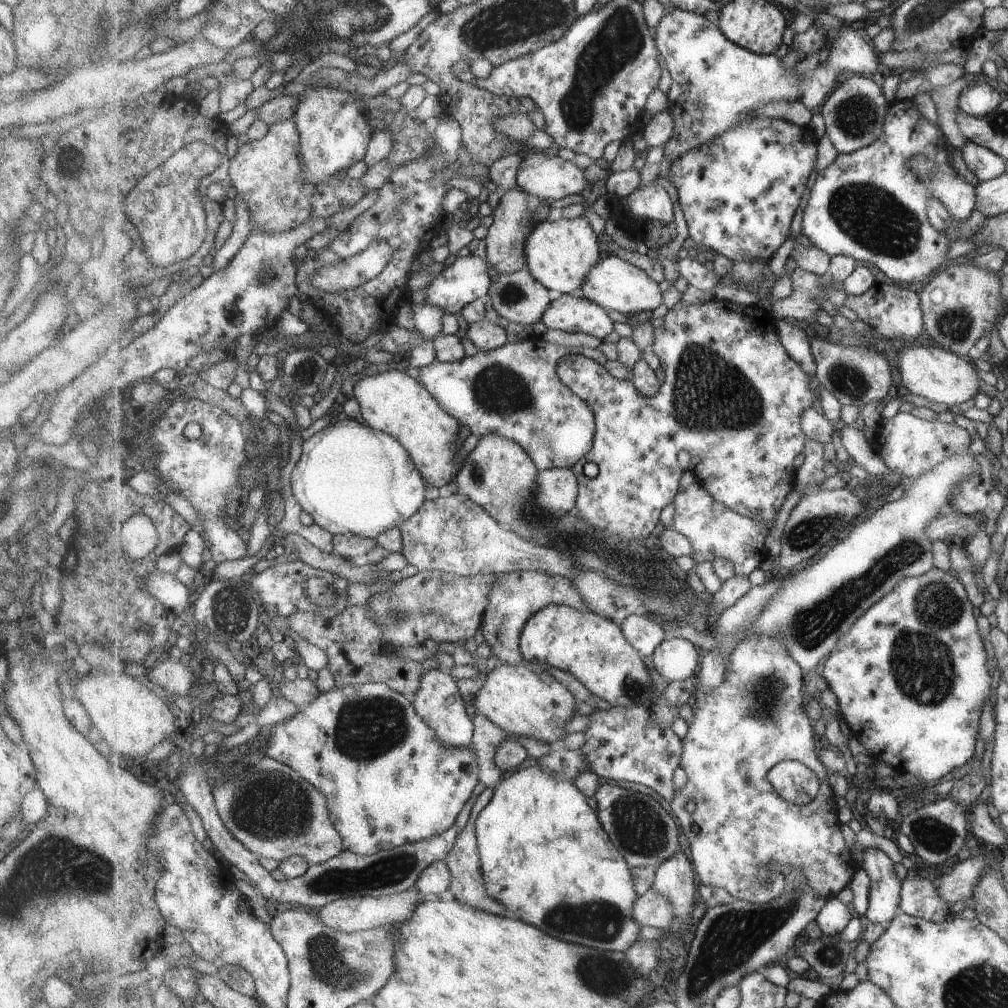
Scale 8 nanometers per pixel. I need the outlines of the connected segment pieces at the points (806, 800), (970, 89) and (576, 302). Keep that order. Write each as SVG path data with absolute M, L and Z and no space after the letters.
M784 761L769 774L777 791L791 803L809 805L820 793L820 776L800 761Z
M988 82L965 87L960 95L960 110L978 118L989 117L1004 102L1004 96Z
M557 295L542 321L548 328L566 332L584 332L600 340L614 332L614 320L609 310L584 295Z

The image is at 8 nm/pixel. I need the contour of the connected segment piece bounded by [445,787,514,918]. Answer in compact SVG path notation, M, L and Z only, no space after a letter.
M488 787L477 798L477 802L474 805L470 819L468 820L468 824L459 834L454 850L450 852L445 861L448 863L448 866L451 868L453 874L451 892L456 898L460 899L463 903L480 909L481 911L488 911L495 915L513 918L514 916L509 908L505 904L502 904L498 899L495 899L487 890L484 866L479 847L479 836L477 833L477 820L480 818L482 811L492 802L492 800L494 800L496 791L496 788Z

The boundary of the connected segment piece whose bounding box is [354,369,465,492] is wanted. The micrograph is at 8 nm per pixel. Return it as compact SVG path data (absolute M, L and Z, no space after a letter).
M392 369L366 377L354 388L363 408L362 420L376 430L400 439L430 486L445 492L452 482L458 485L465 465L465 461L460 460L460 450L464 448L464 441L460 439L463 424L442 406L424 382L420 384L408 373Z

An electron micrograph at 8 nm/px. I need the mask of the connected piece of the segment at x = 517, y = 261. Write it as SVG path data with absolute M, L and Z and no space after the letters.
M514 187L504 196L490 220L489 235L486 238L486 257L499 274L515 273L528 268L527 246L534 231L550 218L552 206L545 198L527 193L522 187Z

